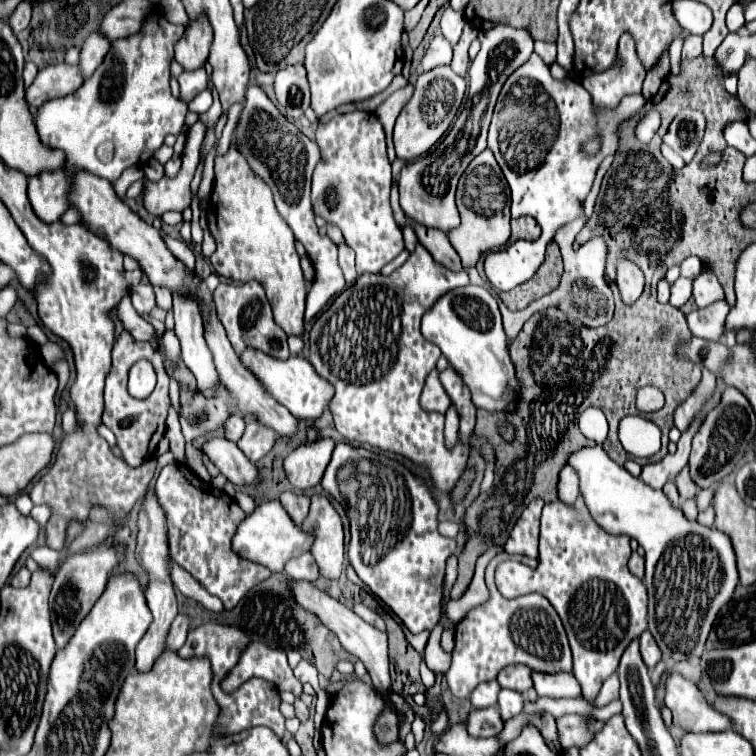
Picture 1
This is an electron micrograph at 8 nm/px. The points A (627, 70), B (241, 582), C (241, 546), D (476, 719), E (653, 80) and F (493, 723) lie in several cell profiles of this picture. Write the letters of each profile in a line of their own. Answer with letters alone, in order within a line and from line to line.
A
B
C
D F
E

